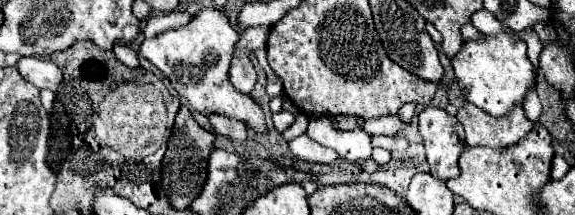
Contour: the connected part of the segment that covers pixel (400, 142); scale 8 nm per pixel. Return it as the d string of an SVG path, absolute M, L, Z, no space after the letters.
M373 137L373 147L383 147L389 151L405 151L409 147L409 141L403 137Z

